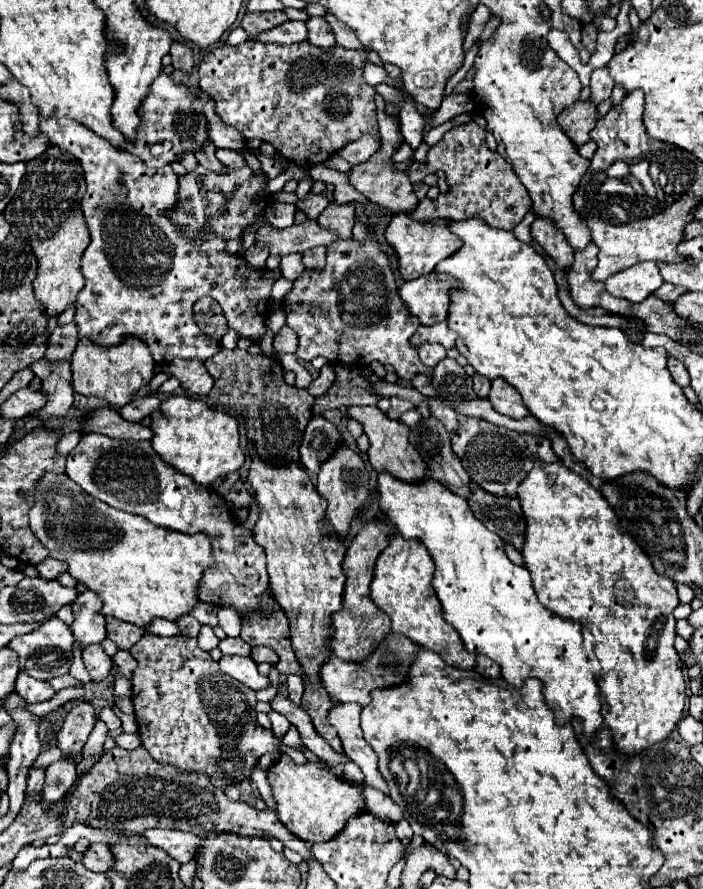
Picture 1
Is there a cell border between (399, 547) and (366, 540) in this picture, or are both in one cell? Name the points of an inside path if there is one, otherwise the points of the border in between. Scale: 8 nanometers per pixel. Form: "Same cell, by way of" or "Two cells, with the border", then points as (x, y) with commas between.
Two cells, with the border (370, 597), (370, 584), (373, 580), (376, 560), (379, 558), (382, 550), (386, 549), (389, 535), (397, 531)

